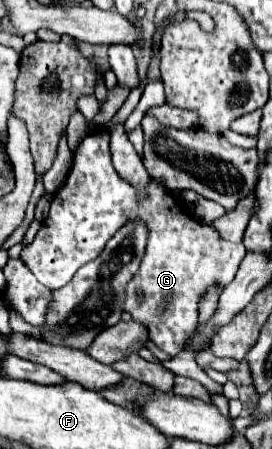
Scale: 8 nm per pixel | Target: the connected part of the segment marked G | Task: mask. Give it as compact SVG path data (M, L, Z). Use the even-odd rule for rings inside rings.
M98 132L98 134L90 134L78 148L78 152L74 154L74 166L64 182L64 186L56 192L52 206L50 206L50 214L44 220L44 224L40 226L34 242L30 246L26 246L22 250L22 262L26 262L26 266L32 270L32 274L36 276L36 280L40 284L44 284L50 290L62 288L64 284L68 284L74 276L74 272L84 266L86 262L94 260L106 246L106 242L130 220L142 220L142 224L148 228L148 244L146 244L146 254L142 258L140 270L134 274L134 280L128 282L126 286L126 300L122 306L122 312L130 312L132 320L142 324L148 332L148 338L162 348L164 352L168 352L170 356L176 356L178 352L182 352L186 348L186 344L192 340L194 332L196 332L196 324L198 324L198 296L202 296L202 292L206 292L206 288L210 288L210 284L220 282L222 286L226 286L226 282L232 282L242 258L246 256L247 250L241 242L235 244L228 242L224 238L220 238L220 234L210 228L208 224L200 222L194 214L190 214L186 208L186 204L174 196L170 190L166 190L160 182L150 180L150 184L146 186L146 194L140 196L136 192L136 188L132 188L126 180L122 180L118 176L118 172L112 166L110 160L110 140L106 132ZM136 290L144 290L144 304L138 304L138 296Z

